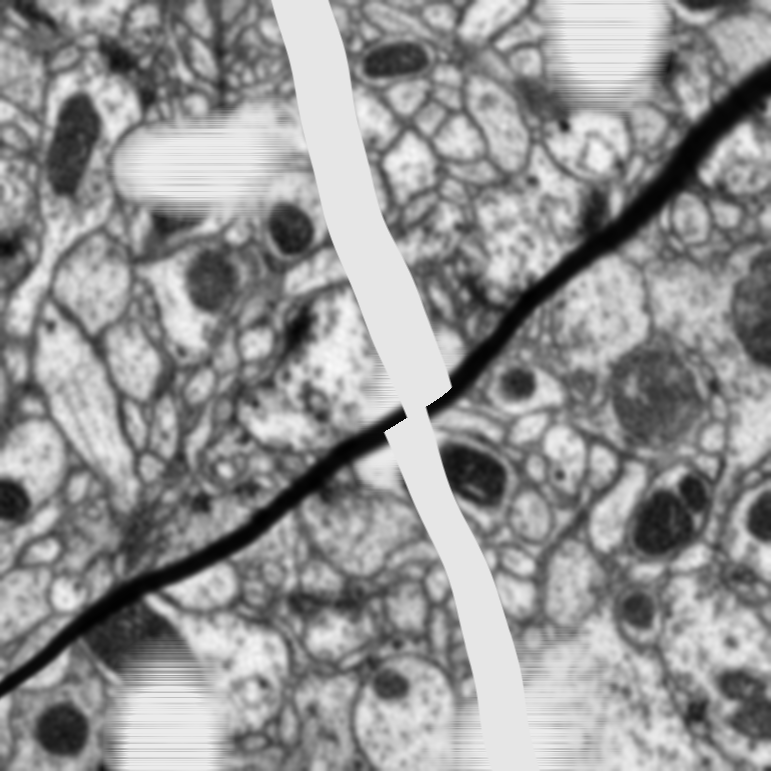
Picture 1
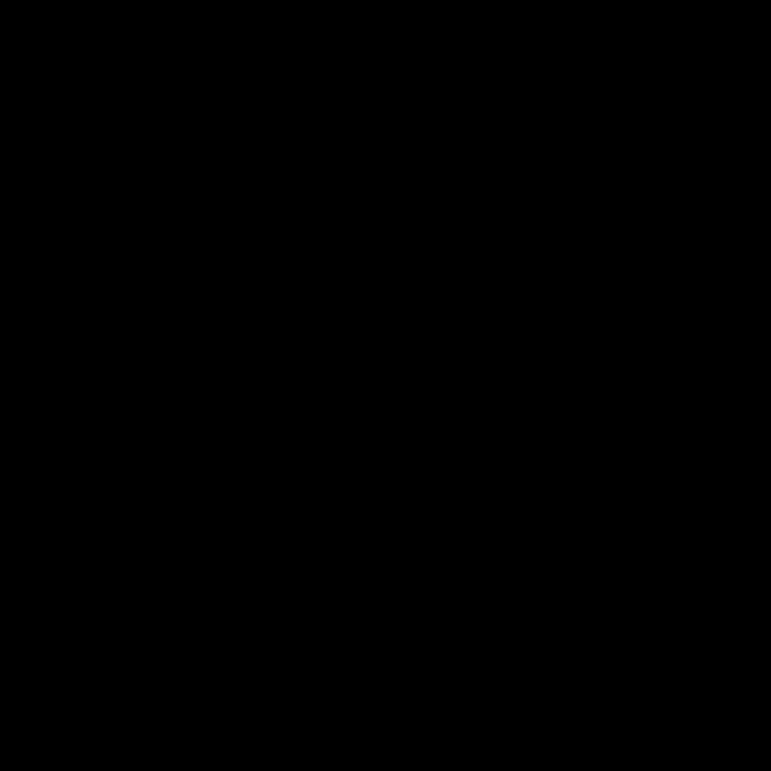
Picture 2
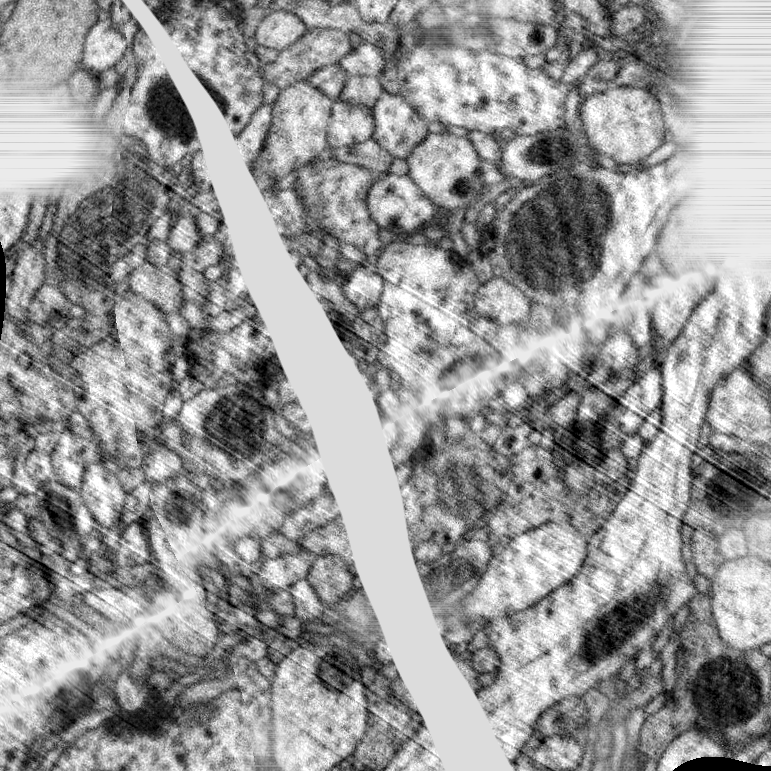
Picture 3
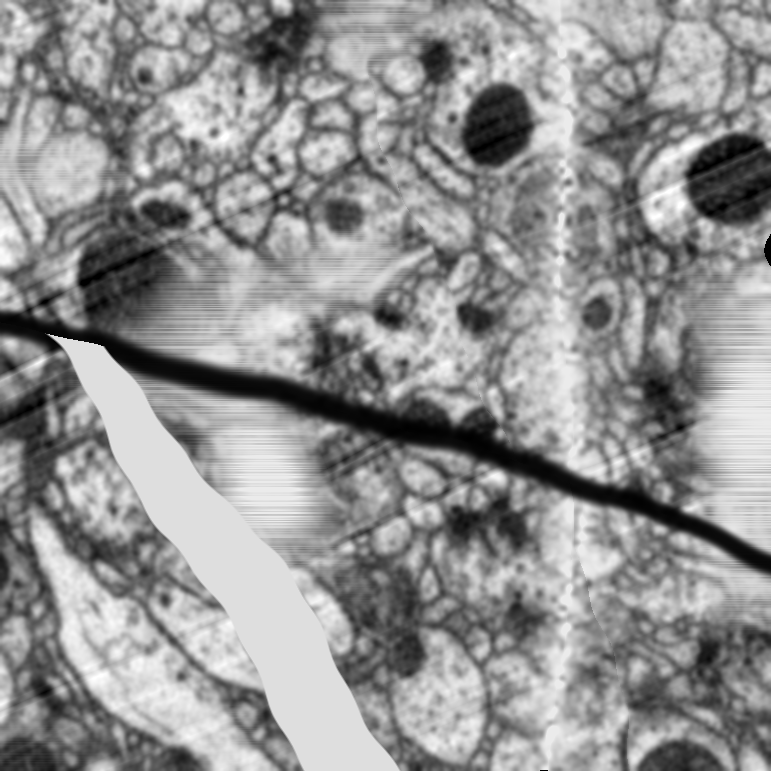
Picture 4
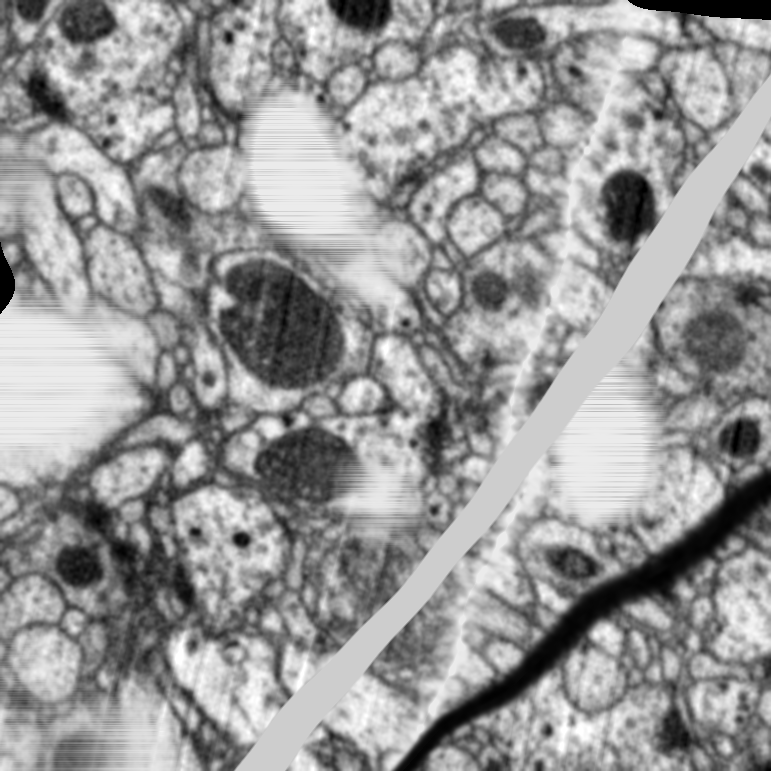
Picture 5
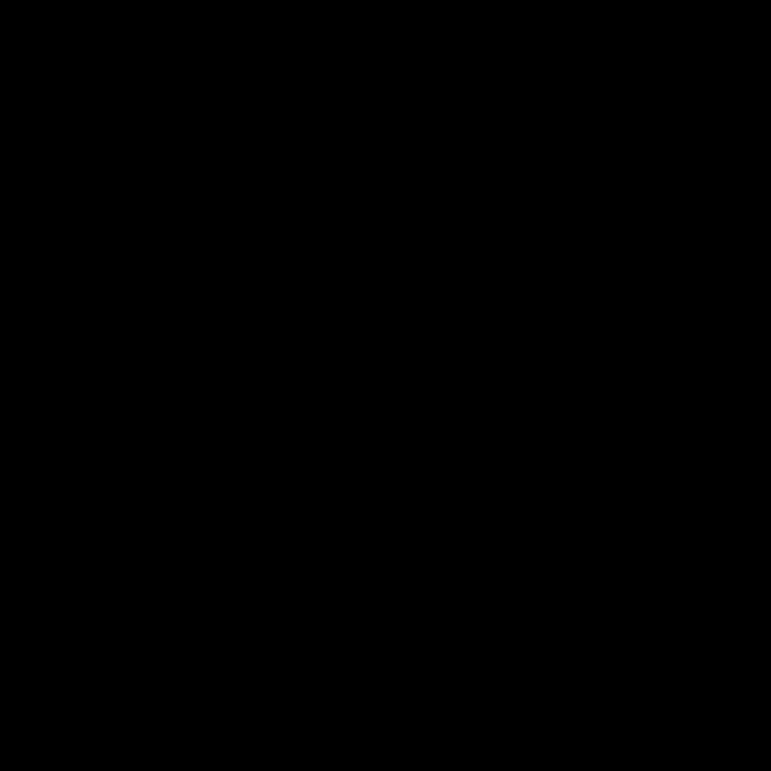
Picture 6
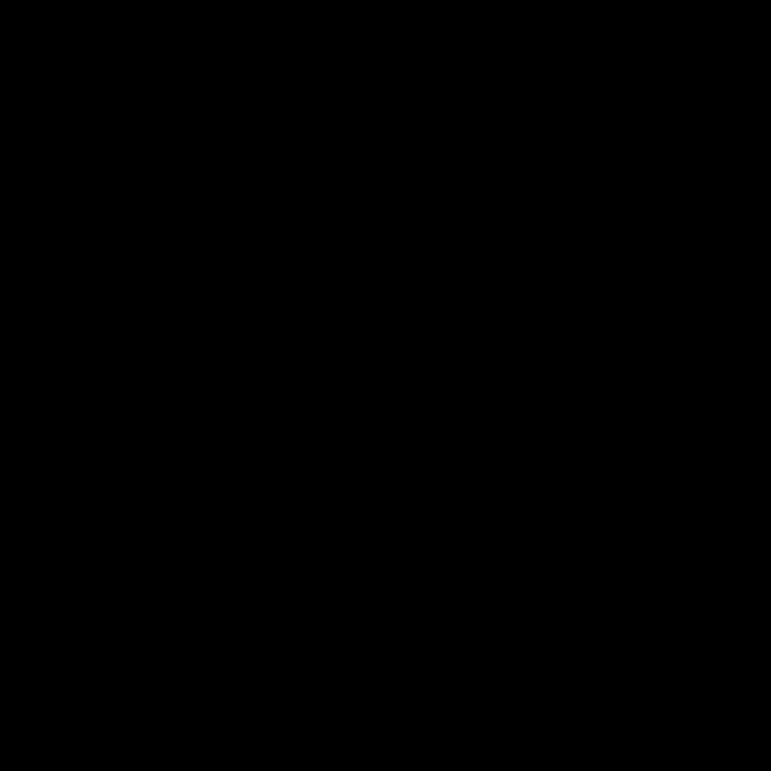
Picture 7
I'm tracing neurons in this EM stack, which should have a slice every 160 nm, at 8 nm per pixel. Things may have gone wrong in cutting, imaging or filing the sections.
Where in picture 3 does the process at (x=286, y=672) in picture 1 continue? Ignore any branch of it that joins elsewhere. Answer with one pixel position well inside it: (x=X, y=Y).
(x=635, y=577)

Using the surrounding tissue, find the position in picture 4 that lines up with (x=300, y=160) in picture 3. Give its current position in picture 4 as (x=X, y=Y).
(x=383, y=174)

